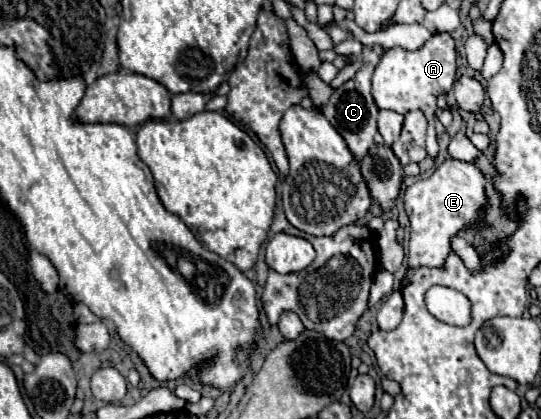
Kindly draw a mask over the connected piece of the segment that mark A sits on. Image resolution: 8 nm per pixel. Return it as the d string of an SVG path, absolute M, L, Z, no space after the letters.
M435 34L421 50L407 52L403 48L391 48L387 50L372 76L372 96L375 104L385 110L393 110L397 114L407 114L411 110L421 110L427 120L429 120L429 130L427 130L427 156L437 158L439 148L437 148L437 136L433 128L433 118L435 118L435 98L439 92L449 92L455 84L455 42L449 34Z

